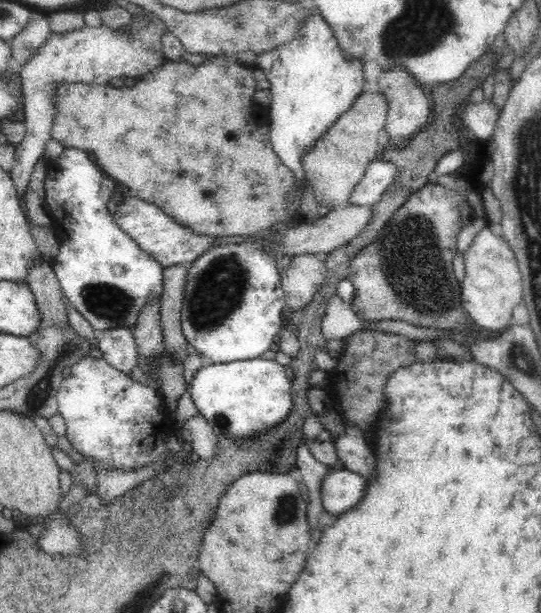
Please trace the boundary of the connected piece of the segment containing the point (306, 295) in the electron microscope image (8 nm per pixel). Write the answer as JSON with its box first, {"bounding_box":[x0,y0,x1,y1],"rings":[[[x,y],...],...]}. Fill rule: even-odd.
{"bounding_box":[281,254,326,310],"rings":[[[301,254],[288,258],[286,268],[281,272],[282,290],[285,293],[286,306],[291,310],[305,308],[315,296],[315,293],[323,286],[326,279],[326,266],[320,255]]]}

